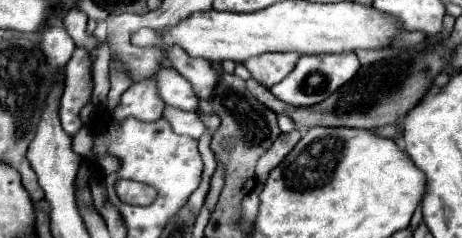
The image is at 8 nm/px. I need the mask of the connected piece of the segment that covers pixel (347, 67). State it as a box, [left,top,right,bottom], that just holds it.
[270,51,360,107]

